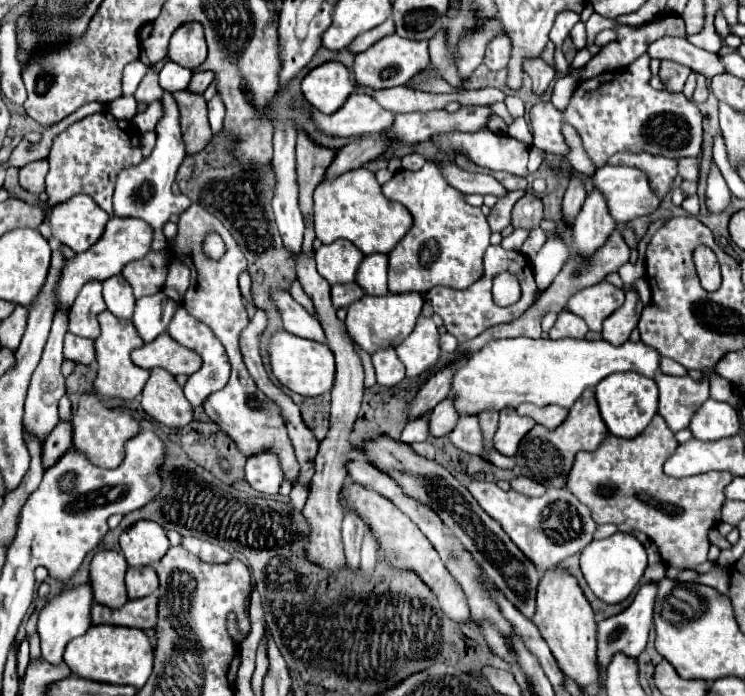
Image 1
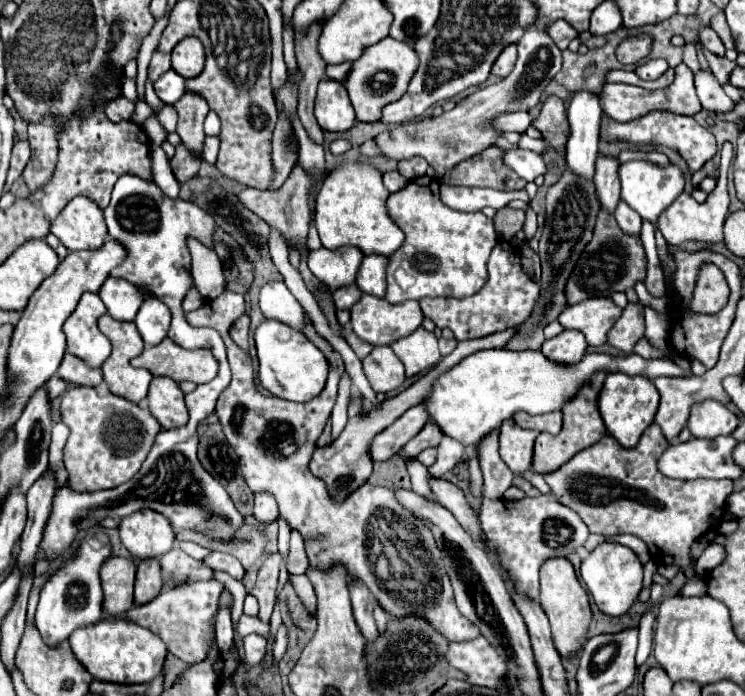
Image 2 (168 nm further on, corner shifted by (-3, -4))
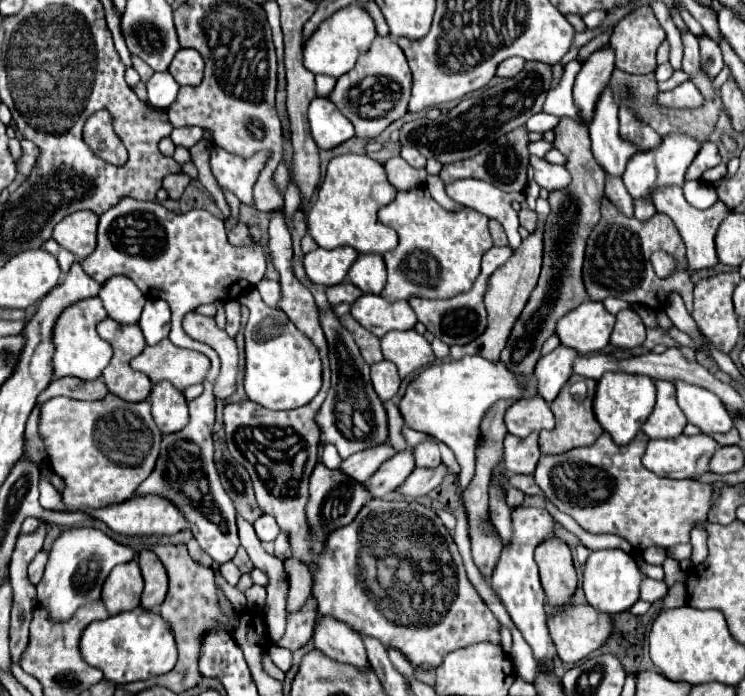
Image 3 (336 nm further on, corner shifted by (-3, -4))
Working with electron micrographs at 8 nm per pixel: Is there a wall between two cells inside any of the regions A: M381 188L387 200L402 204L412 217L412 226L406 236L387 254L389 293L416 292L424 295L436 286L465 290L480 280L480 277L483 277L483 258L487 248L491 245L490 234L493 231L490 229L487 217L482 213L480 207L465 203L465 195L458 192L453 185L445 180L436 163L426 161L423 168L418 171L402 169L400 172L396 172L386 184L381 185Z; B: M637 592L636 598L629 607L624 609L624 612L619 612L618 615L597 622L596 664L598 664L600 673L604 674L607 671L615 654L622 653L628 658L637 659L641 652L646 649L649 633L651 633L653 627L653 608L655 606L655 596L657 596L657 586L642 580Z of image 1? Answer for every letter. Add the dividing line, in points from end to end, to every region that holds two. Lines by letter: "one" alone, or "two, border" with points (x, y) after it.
A: one
B: one

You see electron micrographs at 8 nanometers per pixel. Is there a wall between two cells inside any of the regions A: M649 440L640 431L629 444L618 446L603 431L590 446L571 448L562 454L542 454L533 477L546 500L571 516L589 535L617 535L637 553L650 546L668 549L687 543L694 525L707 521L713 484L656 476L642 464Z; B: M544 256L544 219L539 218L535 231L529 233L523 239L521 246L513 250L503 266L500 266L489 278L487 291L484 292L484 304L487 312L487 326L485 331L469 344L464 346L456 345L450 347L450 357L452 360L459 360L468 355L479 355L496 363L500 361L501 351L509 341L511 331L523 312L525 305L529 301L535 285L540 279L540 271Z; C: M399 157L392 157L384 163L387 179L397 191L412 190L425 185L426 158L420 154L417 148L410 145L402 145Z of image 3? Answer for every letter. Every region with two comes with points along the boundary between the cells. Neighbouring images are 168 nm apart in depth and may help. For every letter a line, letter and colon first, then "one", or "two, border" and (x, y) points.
A: one
B: one
C: two, border (399, 157), (402, 157), (413, 167), (423, 169)

